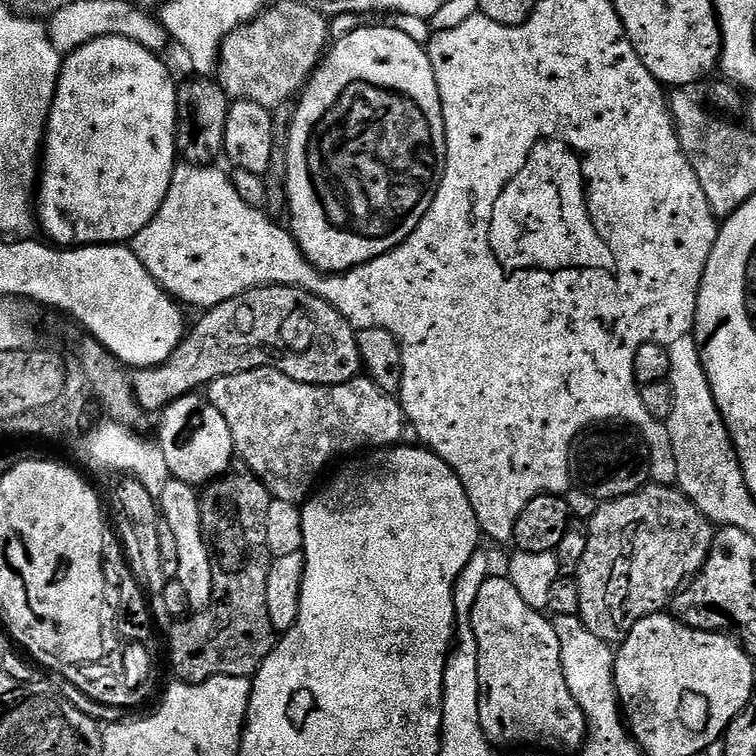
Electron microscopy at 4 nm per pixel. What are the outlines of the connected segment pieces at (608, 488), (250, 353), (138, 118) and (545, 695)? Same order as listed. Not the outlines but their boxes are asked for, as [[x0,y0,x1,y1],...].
[[568,427,652,500],[131,284,361,414],[38,36,178,246],[472,574,588,753]]

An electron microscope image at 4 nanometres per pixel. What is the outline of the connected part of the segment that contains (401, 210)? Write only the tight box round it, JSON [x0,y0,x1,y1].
[288,26,446,272]

